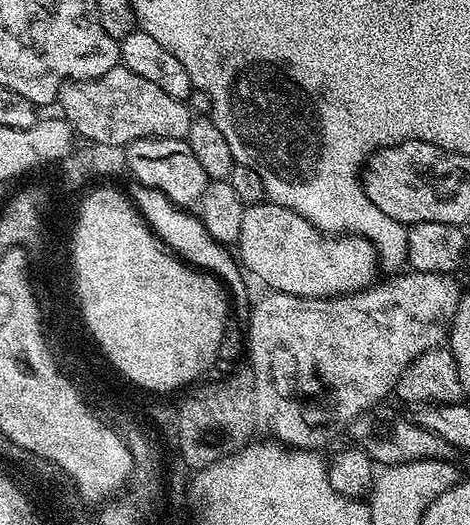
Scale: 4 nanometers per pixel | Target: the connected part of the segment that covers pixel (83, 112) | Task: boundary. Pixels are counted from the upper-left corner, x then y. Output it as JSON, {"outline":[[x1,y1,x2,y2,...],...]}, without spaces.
{"outline":[[122,65,111,67,96,79,69,79,60,86,58,107,61,107,63,118,71,124,73,132,89,144,101,143,123,148,136,139,184,139,192,124,193,112,188,112,187,102,170,97,158,89,146,77,138,77,138,73,130,73]]}

